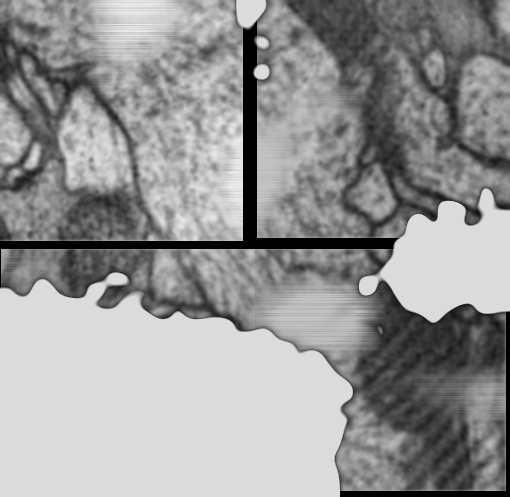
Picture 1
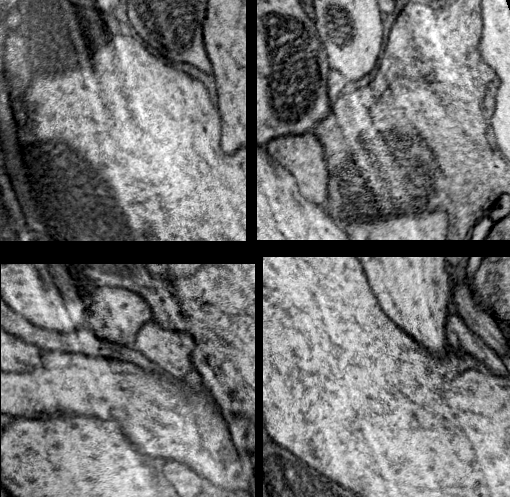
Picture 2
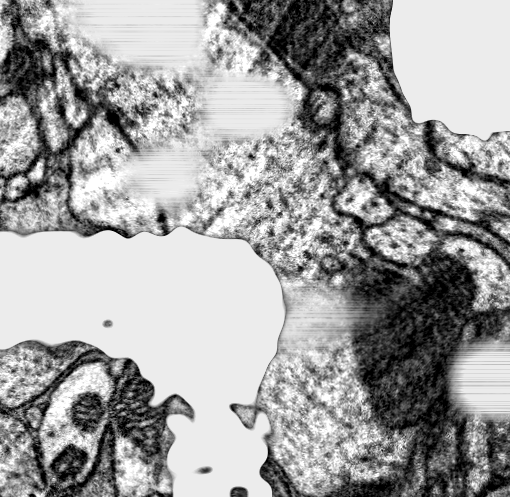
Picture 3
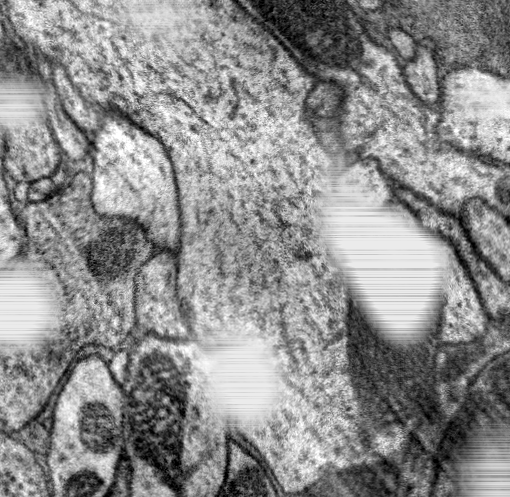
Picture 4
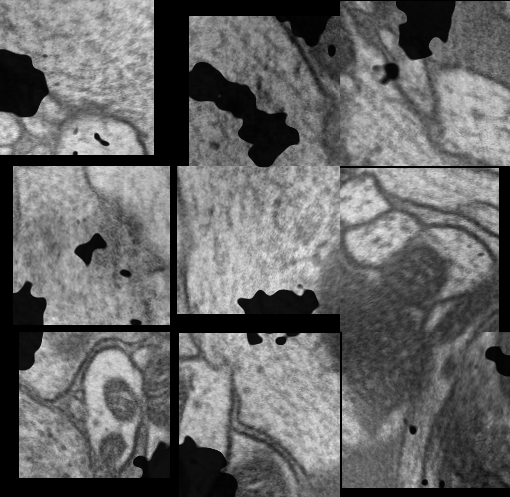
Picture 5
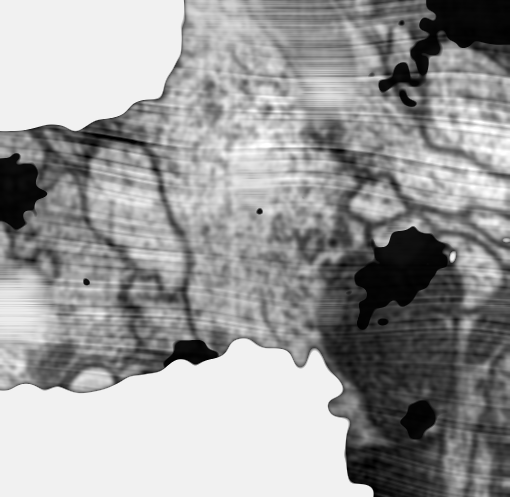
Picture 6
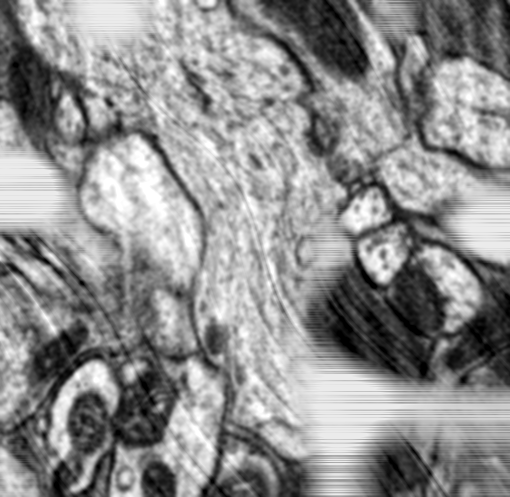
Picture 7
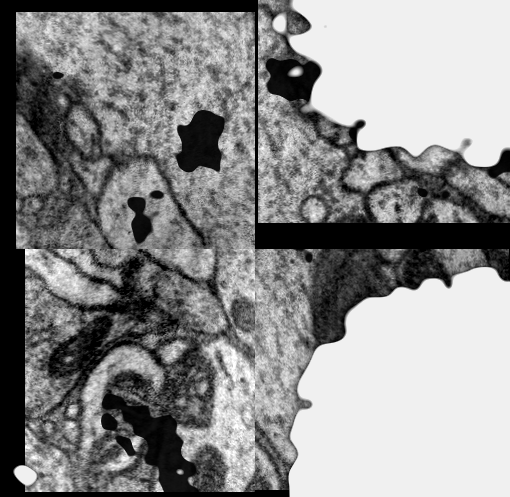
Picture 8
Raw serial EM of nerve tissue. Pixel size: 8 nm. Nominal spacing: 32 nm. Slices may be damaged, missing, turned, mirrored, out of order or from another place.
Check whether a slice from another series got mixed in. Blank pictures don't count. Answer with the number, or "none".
none

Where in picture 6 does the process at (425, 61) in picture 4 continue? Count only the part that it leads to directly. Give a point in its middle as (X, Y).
(401, 57)

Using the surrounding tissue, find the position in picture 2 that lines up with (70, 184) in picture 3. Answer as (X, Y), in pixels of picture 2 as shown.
(445, 234)

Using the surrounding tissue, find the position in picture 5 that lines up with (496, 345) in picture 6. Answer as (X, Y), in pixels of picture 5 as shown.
(463, 331)

